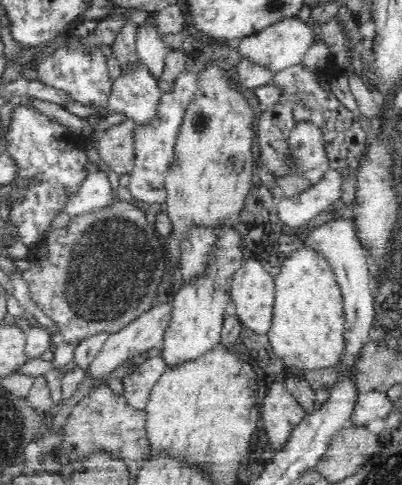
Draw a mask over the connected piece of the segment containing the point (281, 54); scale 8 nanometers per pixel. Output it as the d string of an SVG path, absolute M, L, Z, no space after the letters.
M295 16L280 20L259 32L254 32L251 36L240 38L237 50L243 59L269 68L277 74L285 68L301 64L305 52L311 48L314 42L312 27Z

